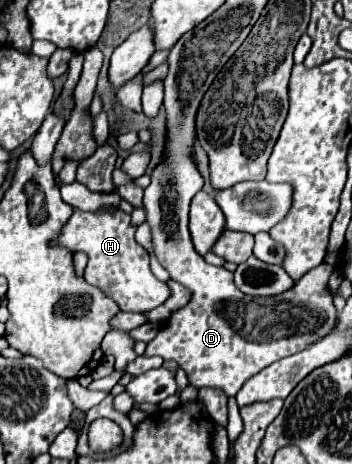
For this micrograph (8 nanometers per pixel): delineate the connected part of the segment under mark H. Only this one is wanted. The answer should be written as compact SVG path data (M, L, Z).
M119 206L101 208L95 212L75 210L69 222L63 226L59 238L51 244L67 248L73 254L85 252L89 258L85 280L115 300L121 312L145 312L163 304L169 298L169 288L165 282L153 276L149 252L135 240L135 230L137 228L131 224L131 216Z

